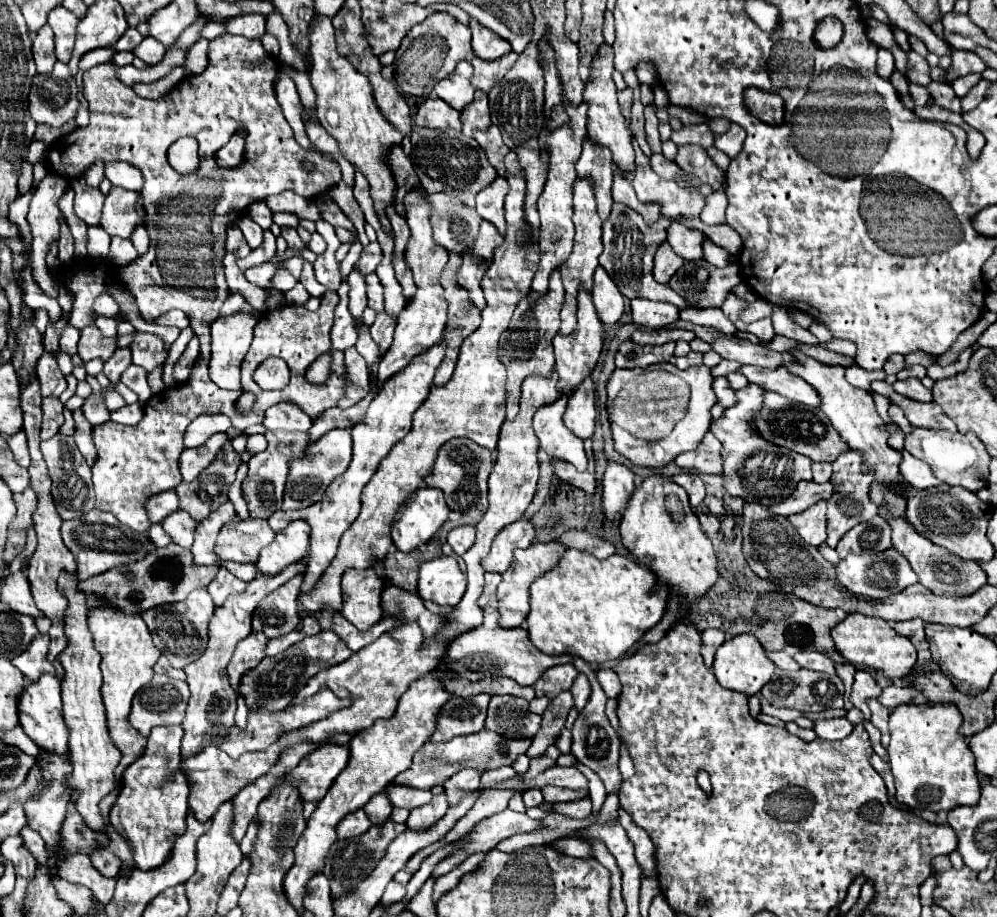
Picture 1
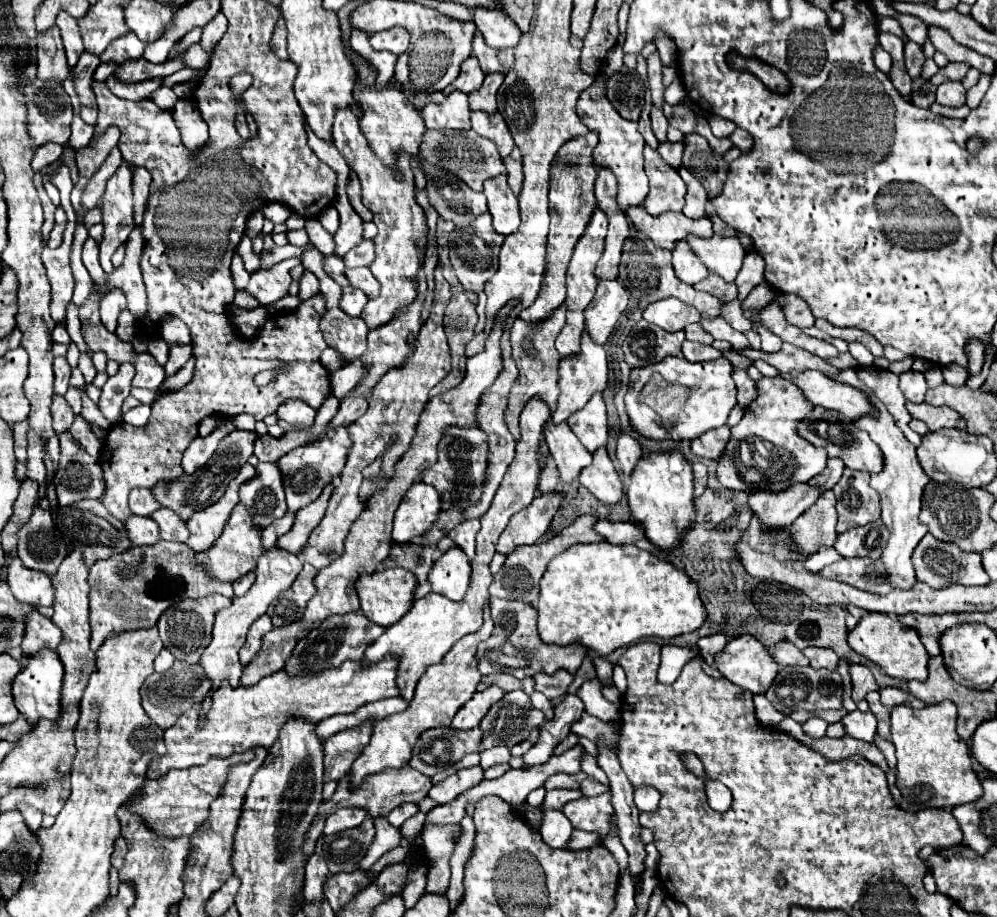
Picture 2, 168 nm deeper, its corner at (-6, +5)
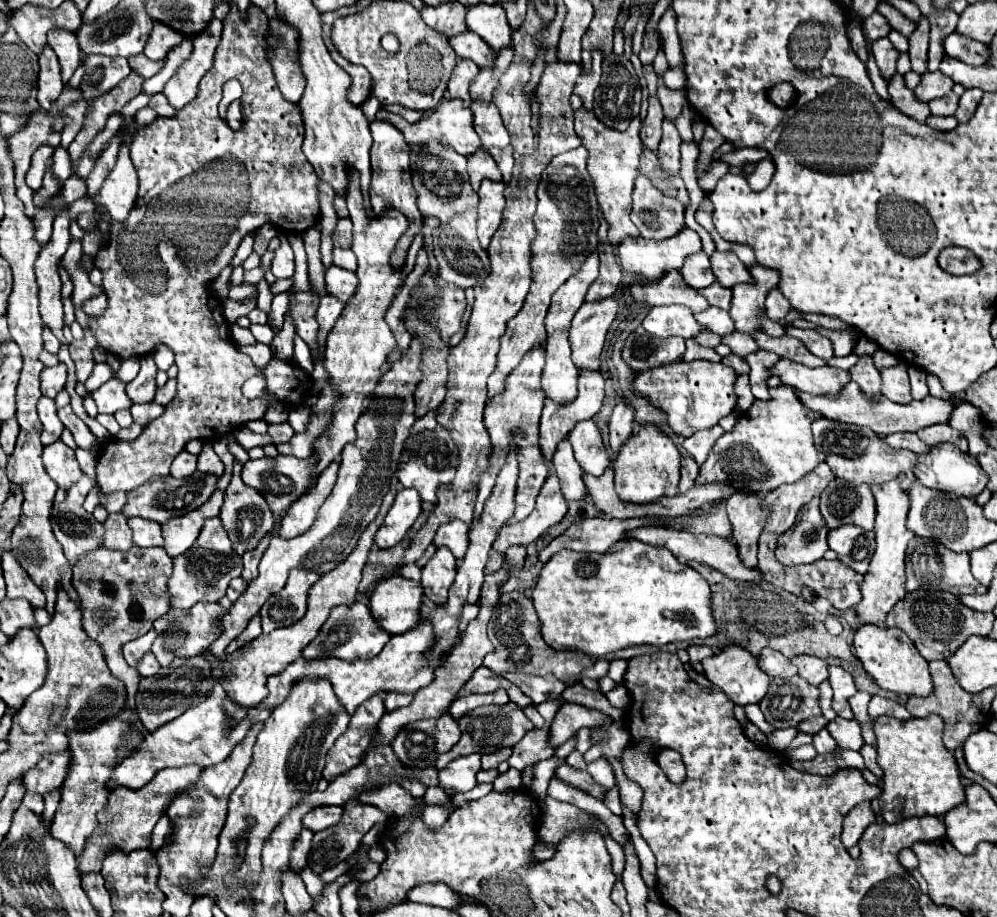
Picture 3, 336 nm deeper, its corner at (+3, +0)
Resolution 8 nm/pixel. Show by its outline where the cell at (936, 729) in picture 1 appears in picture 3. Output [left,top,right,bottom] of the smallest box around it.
[874,715,966,823]

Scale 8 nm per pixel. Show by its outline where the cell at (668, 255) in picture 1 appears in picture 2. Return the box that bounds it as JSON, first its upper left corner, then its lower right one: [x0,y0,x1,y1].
[671,240,709,284]

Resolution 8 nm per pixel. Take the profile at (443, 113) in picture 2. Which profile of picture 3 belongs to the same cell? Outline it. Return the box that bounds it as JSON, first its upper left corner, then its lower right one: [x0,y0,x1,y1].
[376,99,482,157]

